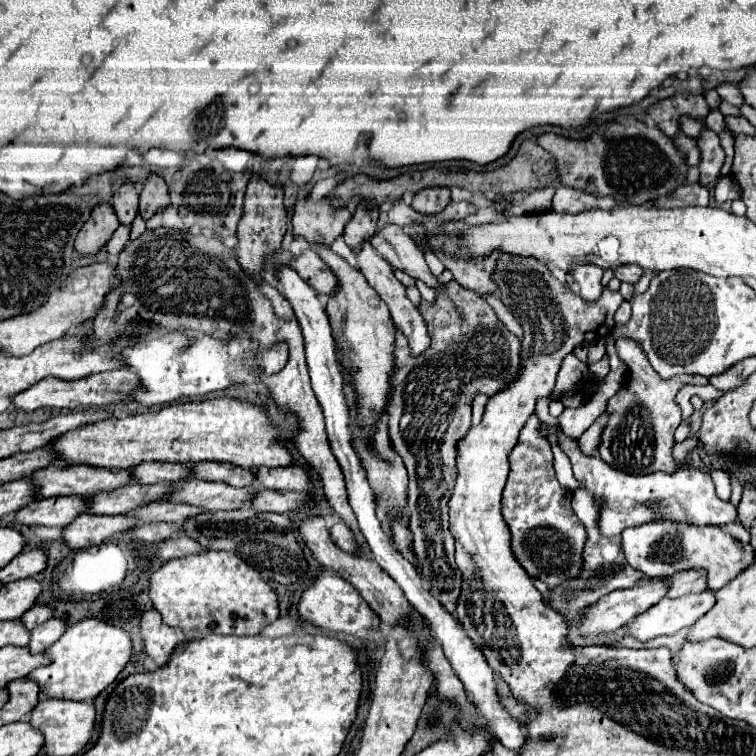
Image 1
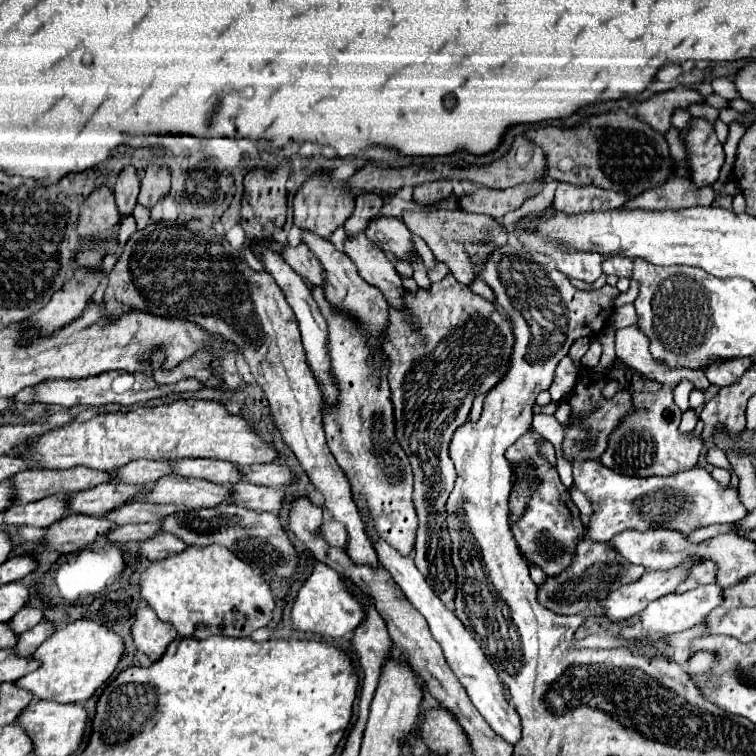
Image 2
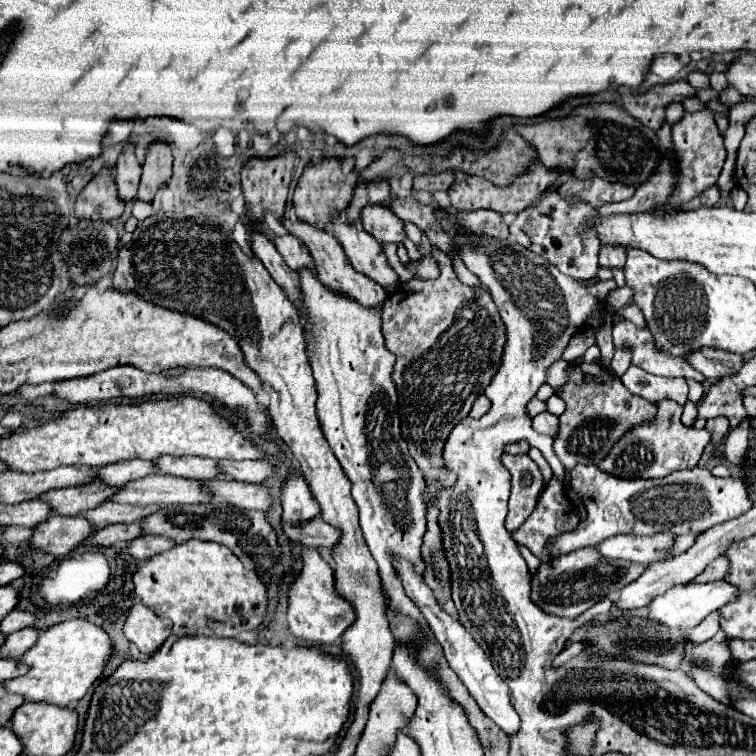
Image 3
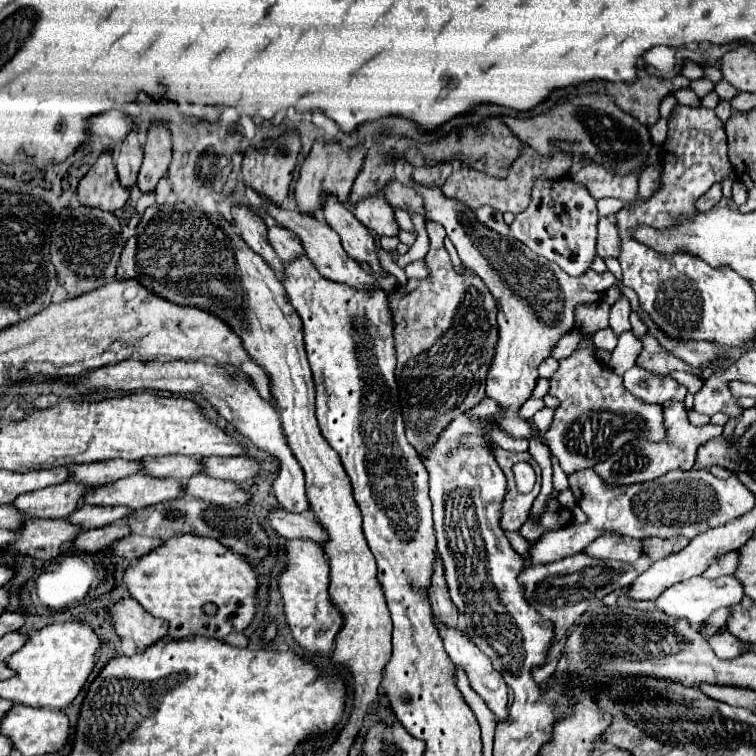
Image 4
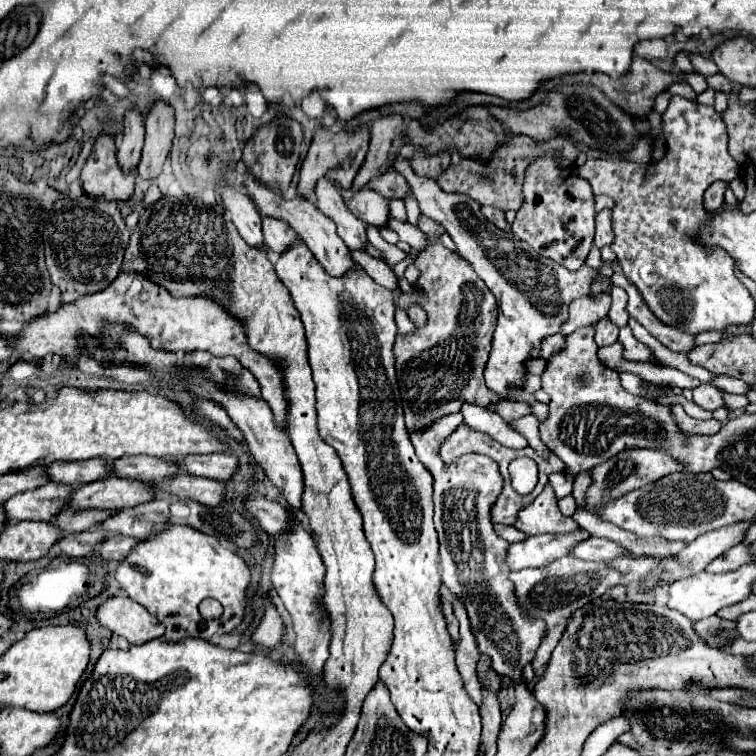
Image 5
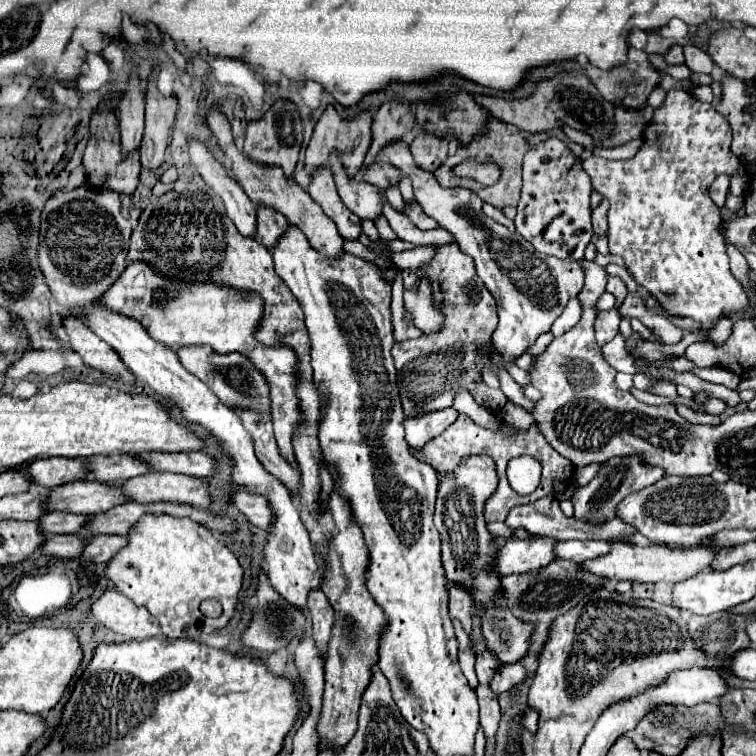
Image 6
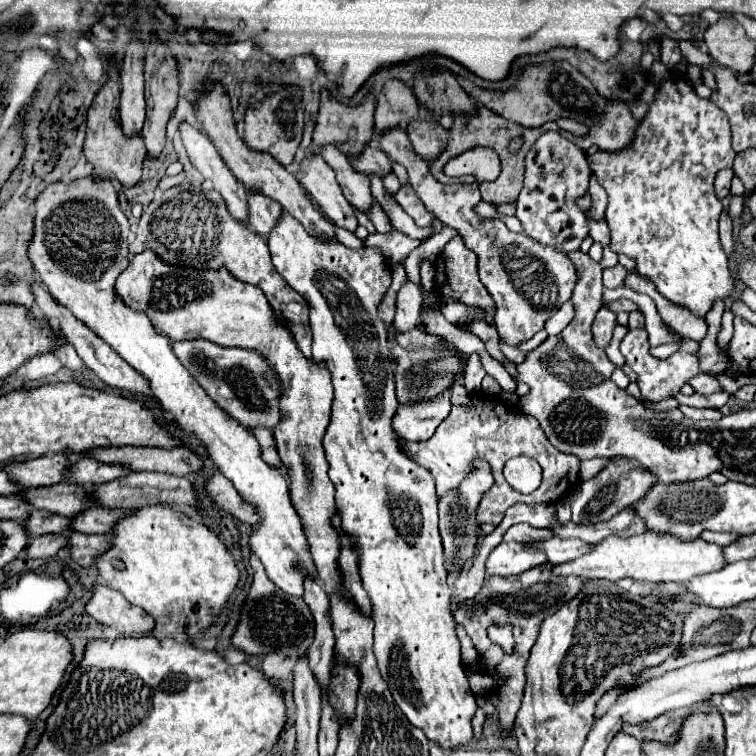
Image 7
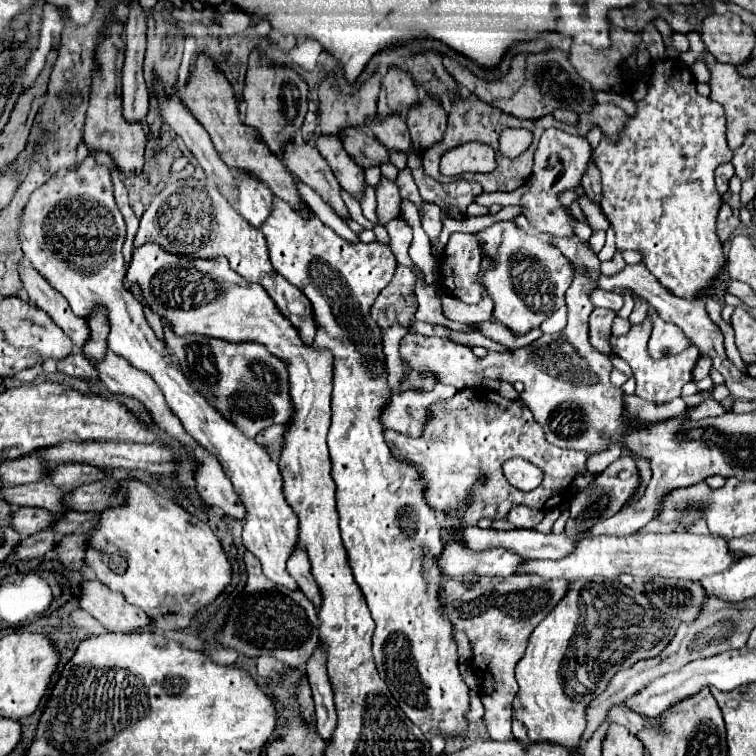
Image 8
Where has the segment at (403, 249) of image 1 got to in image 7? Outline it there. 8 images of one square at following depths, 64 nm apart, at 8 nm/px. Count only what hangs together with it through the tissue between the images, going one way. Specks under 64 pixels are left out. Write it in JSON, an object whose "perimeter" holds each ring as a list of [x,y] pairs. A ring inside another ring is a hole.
{"perimeter":[[[322,146],[320,150],[322,158],[326,160],[326,164],[330,164],[330,168],[336,172],[336,180],[342,188],[342,194],[346,196],[346,200],[356,206],[358,210],[366,212],[372,204],[372,194],[370,194],[370,182],[368,176],[358,172],[348,156],[344,152],[340,152],[338,146]]]}

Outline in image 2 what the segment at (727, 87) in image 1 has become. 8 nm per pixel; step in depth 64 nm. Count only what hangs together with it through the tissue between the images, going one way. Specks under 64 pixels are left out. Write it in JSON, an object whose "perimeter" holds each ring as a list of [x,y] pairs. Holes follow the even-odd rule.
{"perimeter":[[[714,78],[712,80],[712,88],[714,88],[716,94],[720,94],[726,100],[732,100],[732,98],[738,96],[738,92],[734,88],[734,82],[730,78]]]}

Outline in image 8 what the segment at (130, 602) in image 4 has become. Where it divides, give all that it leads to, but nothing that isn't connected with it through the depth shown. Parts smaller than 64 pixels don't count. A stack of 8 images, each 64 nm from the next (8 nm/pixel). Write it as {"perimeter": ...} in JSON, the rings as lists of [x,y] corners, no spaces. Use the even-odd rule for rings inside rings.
{"perimeter":[[[82,580],[78,602],[82,610],[86,610],[112,632],[132,632],[150,624],[150,618],[144,614],[144,610],[128,604],[120,592],[108,590],[98,580]]]}

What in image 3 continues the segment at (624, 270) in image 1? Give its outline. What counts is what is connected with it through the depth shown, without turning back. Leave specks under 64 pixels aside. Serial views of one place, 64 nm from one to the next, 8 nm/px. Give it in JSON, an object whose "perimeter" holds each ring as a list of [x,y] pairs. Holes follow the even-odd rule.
{"perimeter":[[[602,244],[600,246],[600,266],[622,268],[624,262],[626,262],[624,246],[616,246],[616,244]]]}

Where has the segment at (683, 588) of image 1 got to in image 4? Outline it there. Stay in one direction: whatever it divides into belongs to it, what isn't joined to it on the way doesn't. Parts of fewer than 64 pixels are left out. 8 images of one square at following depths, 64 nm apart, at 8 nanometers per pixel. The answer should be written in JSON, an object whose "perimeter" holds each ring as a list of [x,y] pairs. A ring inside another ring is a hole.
{"perimeter":[[[732,550],[724,556],[720,556],[712,566],[708,566],[708,570],[704,572],[706,578],[718,578],[718,576],[724,576],[724,574],[734,574],[740,566],[740,554],[738,550]]]}

